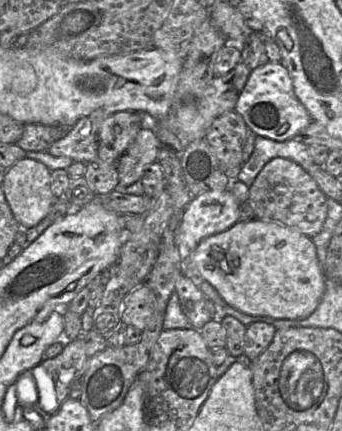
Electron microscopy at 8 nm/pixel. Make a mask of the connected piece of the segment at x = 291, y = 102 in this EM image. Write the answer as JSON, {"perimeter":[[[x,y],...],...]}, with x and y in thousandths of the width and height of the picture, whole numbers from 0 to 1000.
{"perimeter":[[[789,142],[737,162],[696,227],[684,258],[711,271],[725,297],[751,316],[778,318],[813,329],[868,318],[915,281],[892,246],[863,220],[857,188],[842,160],[825,146]]]}

